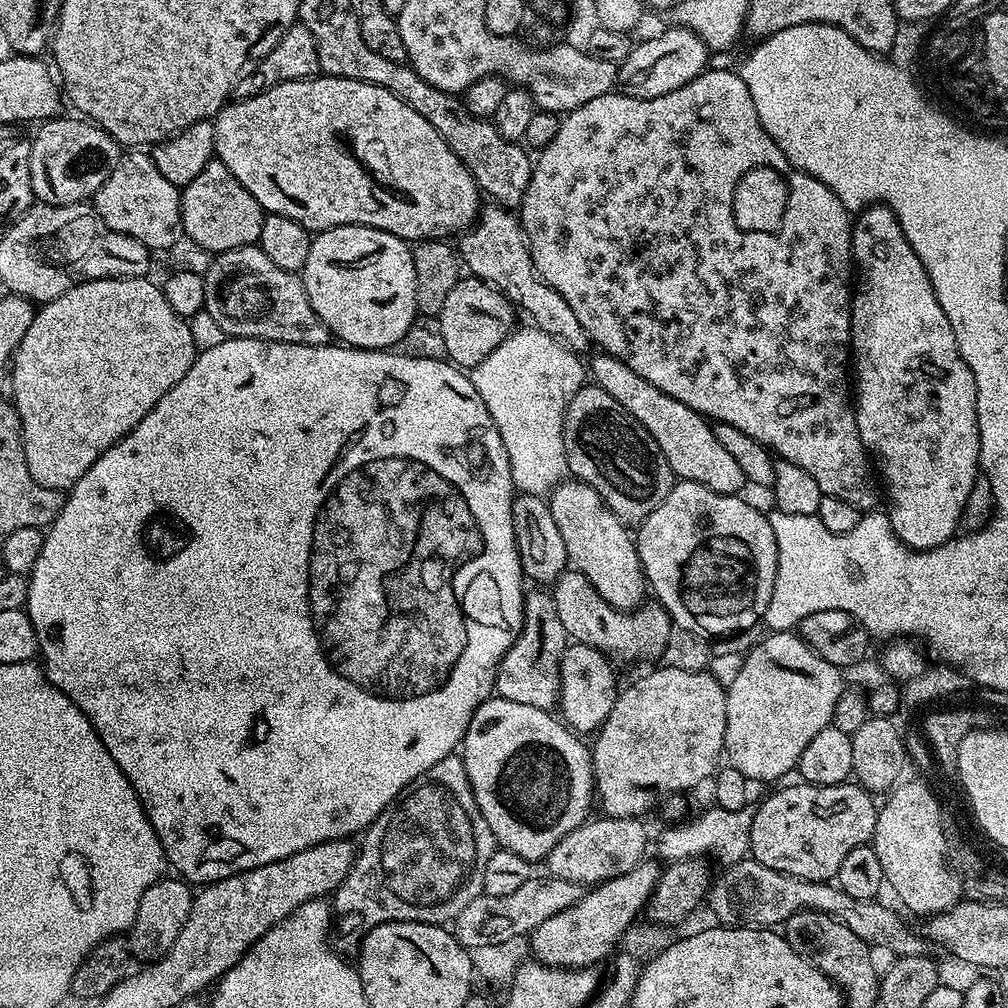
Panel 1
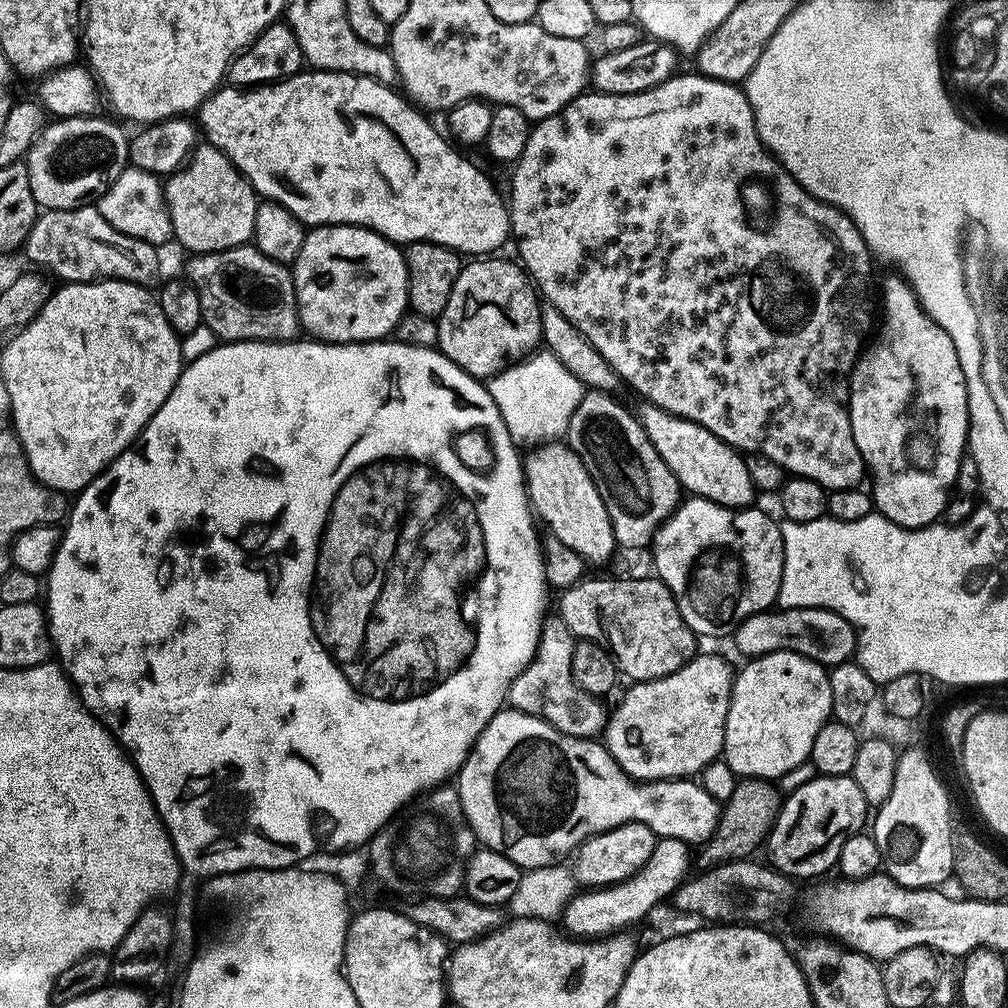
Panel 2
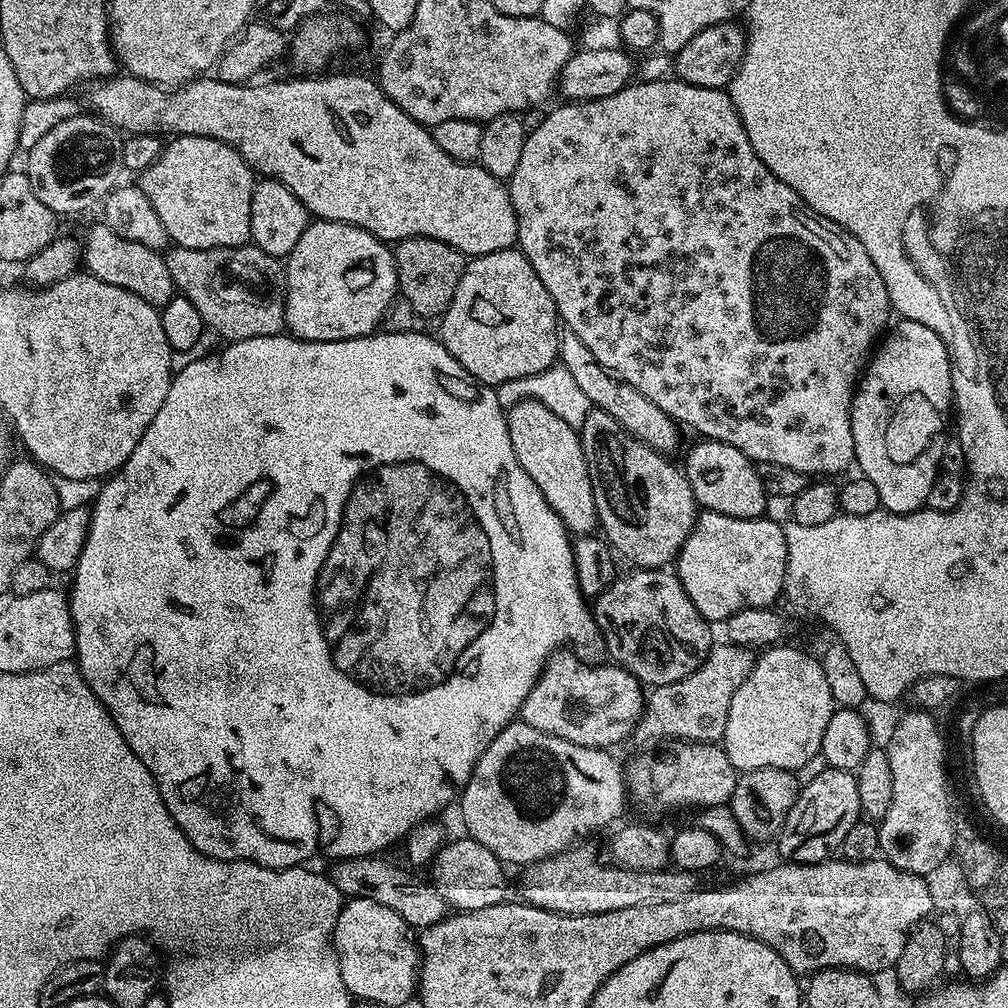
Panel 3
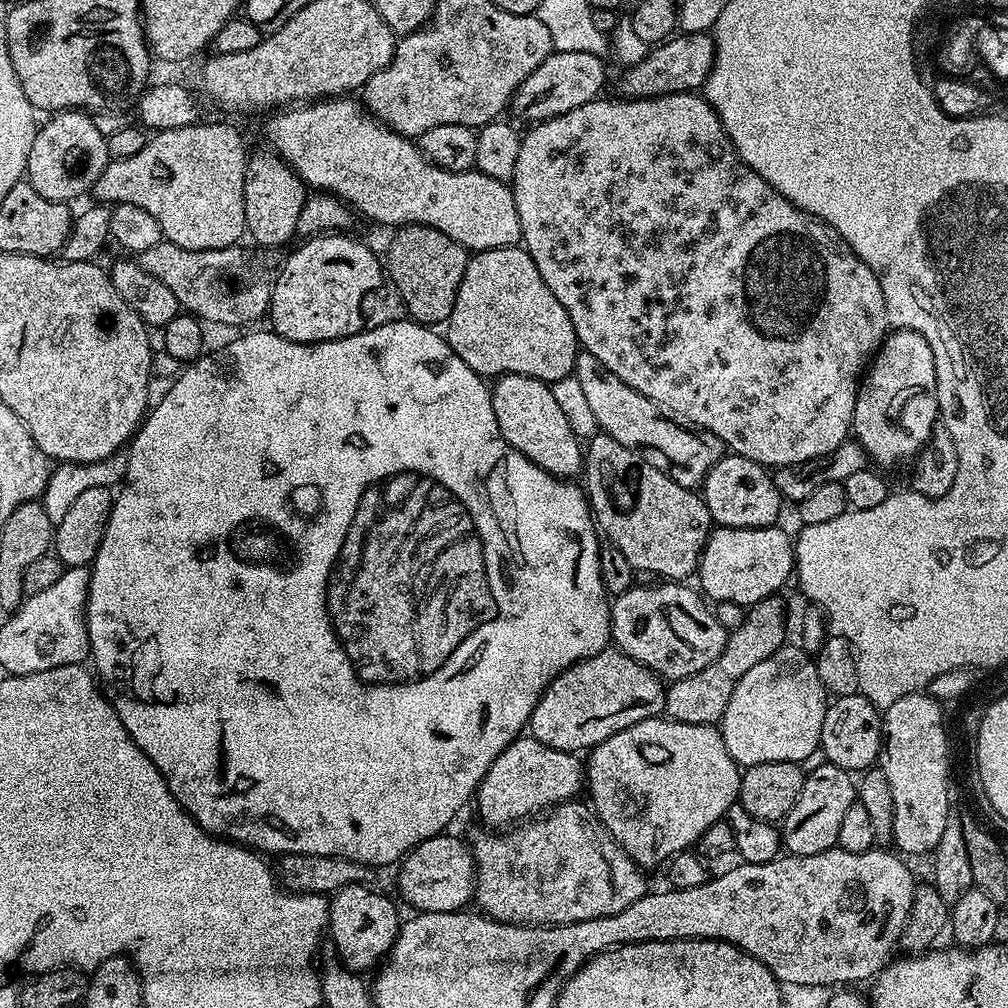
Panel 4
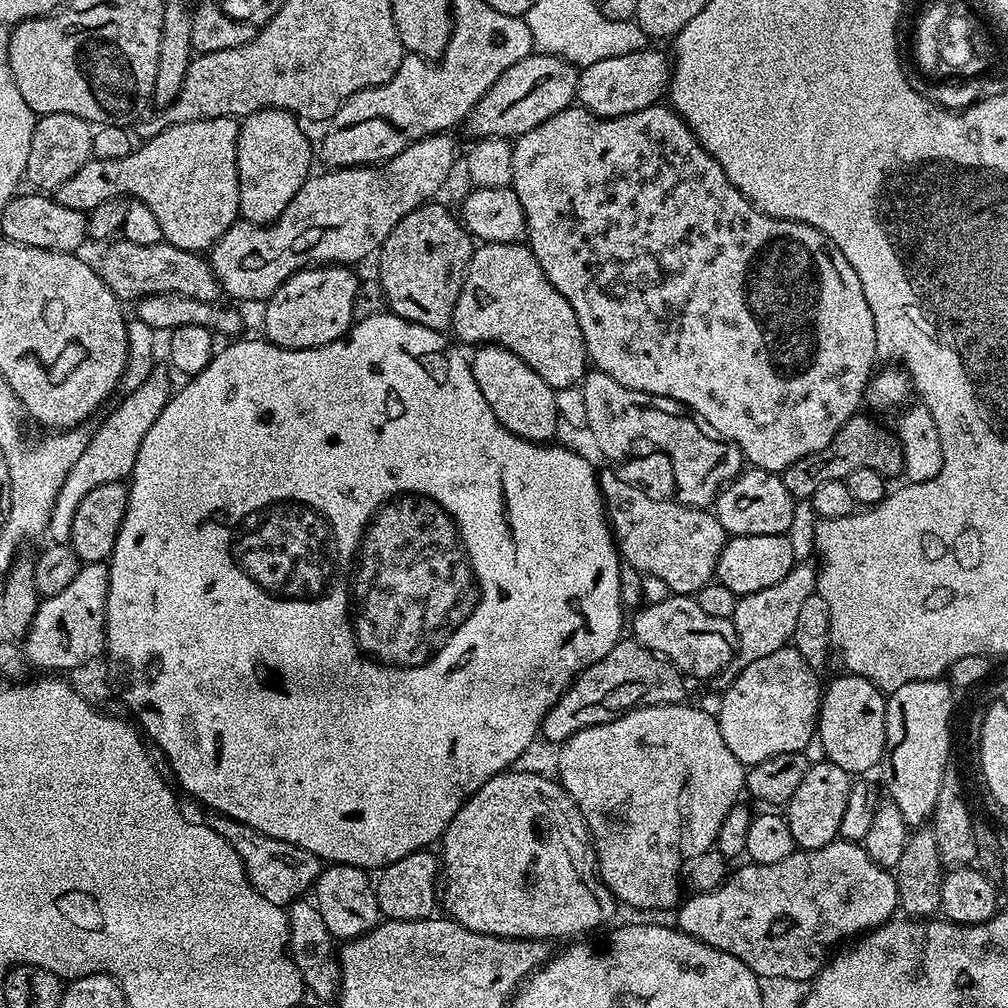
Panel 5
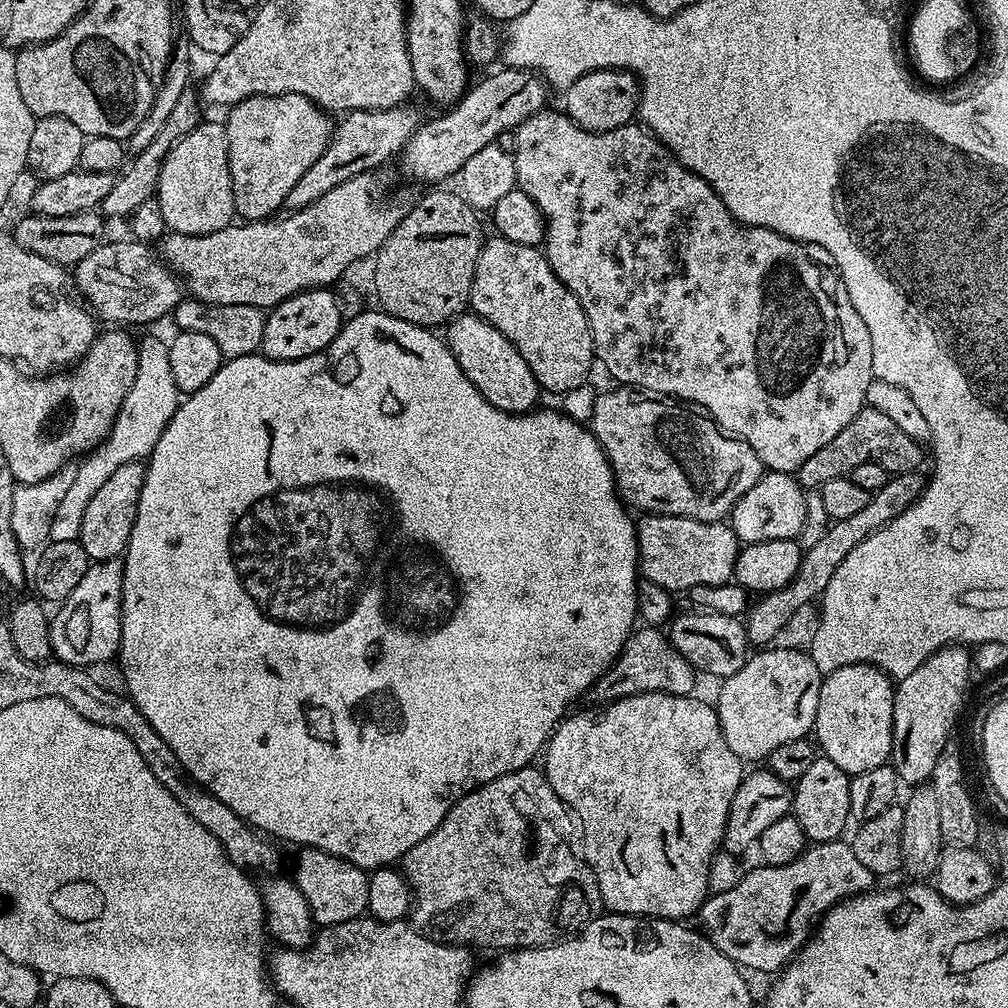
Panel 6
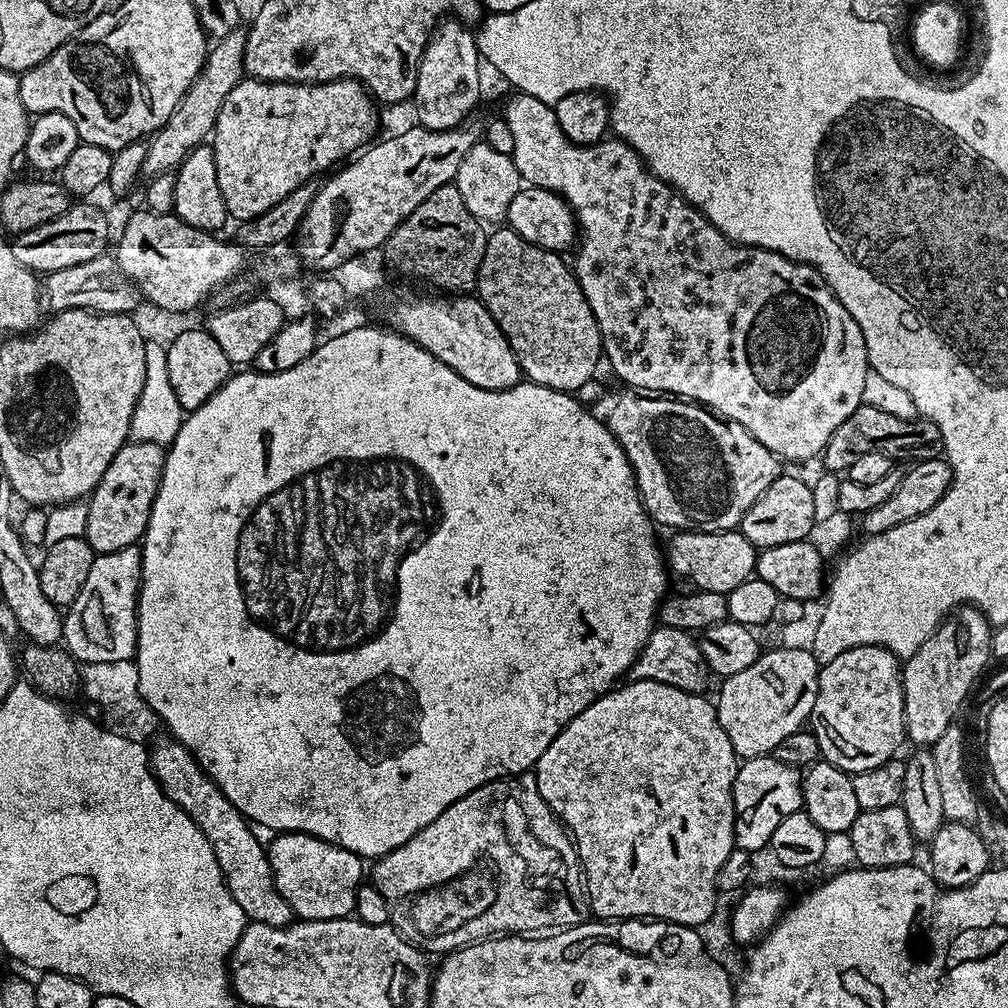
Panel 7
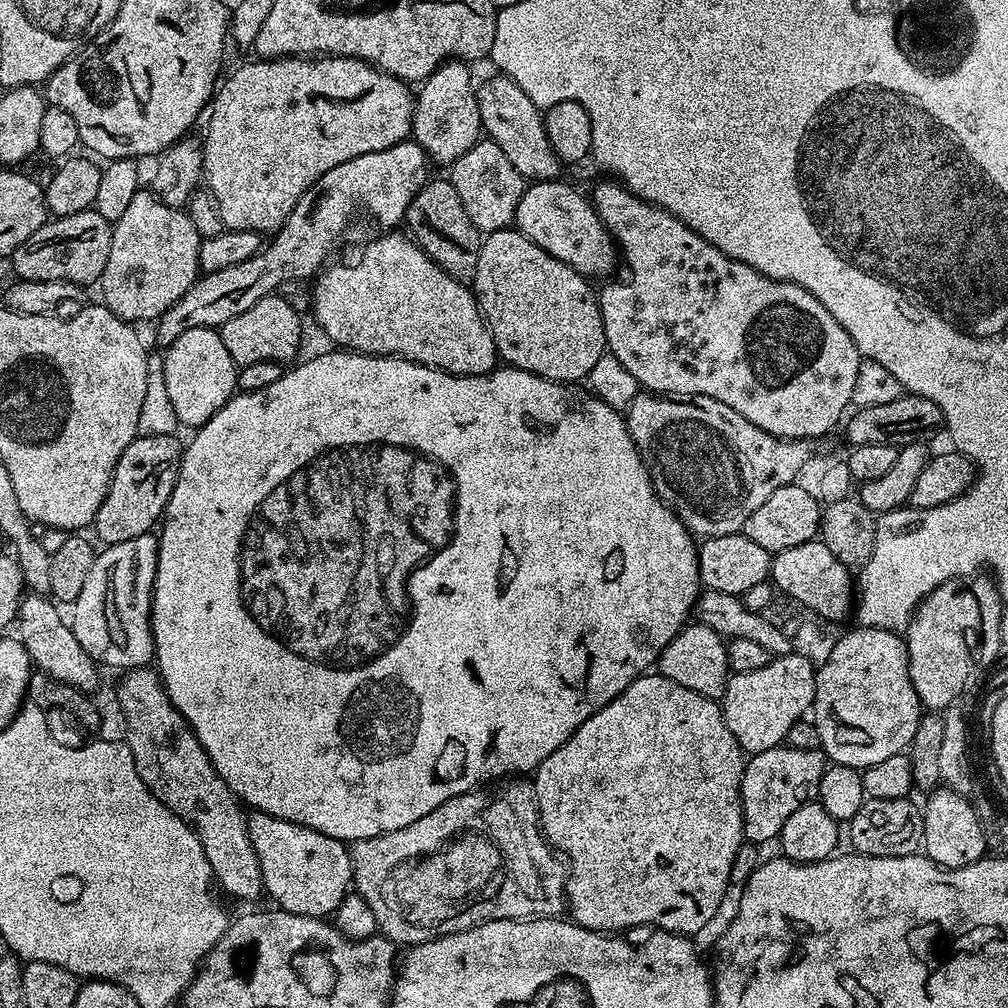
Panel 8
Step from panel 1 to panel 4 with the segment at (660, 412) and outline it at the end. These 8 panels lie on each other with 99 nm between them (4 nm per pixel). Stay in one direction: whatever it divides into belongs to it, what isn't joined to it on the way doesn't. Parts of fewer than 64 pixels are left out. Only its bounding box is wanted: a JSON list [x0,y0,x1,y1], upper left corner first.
[702,454,782,528]

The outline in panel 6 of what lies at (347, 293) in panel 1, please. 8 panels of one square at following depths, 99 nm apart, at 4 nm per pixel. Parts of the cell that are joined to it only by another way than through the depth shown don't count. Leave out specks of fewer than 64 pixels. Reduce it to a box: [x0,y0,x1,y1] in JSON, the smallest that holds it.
[260,288,340,360]

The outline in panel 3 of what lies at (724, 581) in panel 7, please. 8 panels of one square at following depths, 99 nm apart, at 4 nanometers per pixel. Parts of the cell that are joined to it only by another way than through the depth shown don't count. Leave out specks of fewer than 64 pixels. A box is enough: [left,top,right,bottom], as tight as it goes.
[578,408,698,569]

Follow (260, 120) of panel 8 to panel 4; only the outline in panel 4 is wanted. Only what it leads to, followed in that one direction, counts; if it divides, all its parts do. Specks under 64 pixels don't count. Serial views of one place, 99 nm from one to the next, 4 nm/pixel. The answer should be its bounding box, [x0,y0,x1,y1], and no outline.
[246,150,306,248]

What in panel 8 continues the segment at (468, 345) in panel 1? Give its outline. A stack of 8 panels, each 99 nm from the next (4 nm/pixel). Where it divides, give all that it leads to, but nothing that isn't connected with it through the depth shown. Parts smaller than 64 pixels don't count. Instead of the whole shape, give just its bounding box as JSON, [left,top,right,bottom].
[470,226,606,384]

